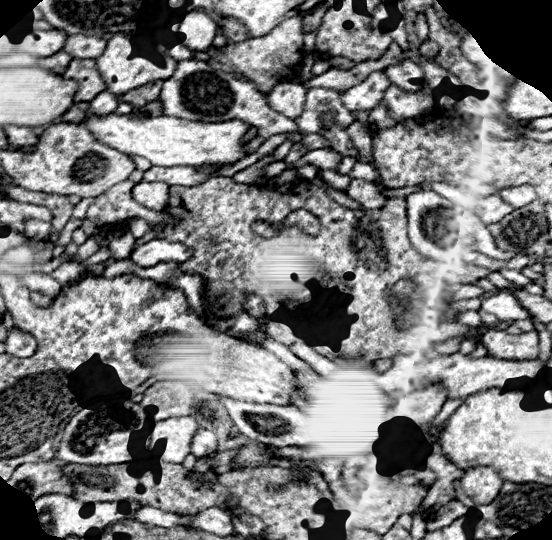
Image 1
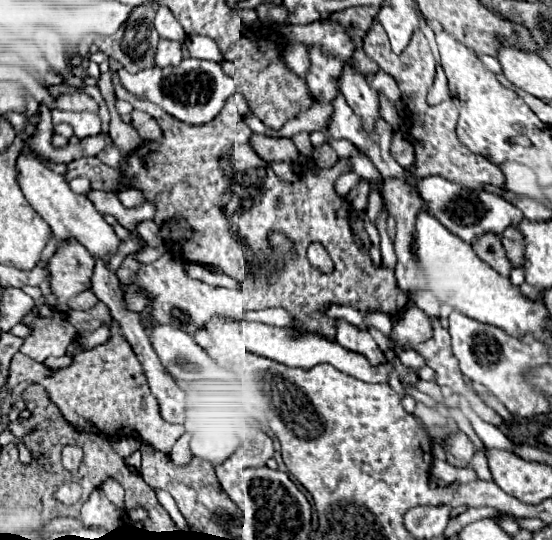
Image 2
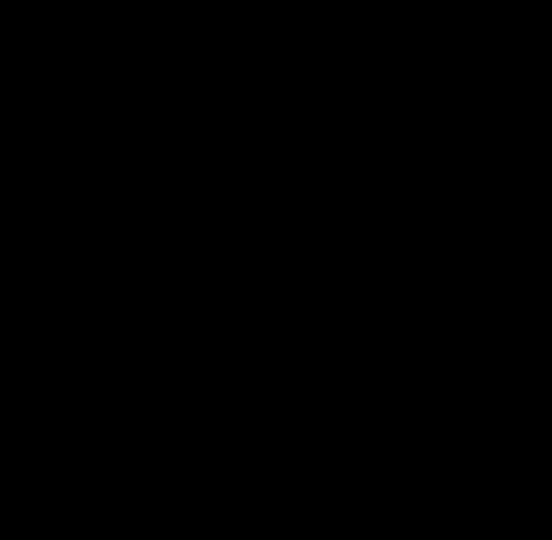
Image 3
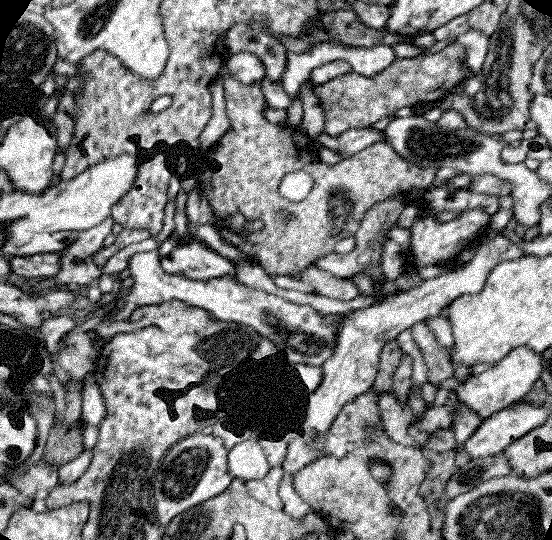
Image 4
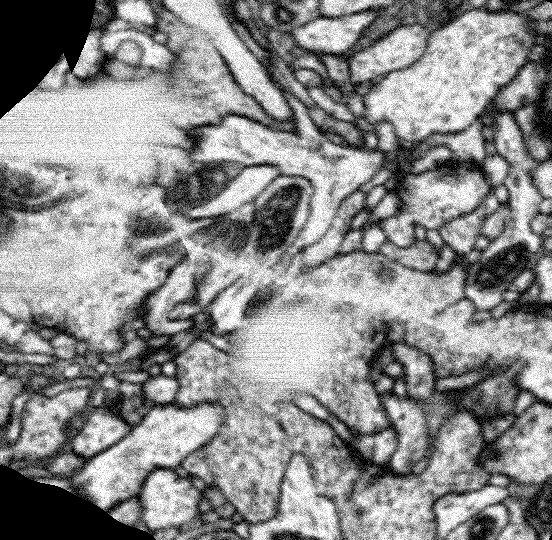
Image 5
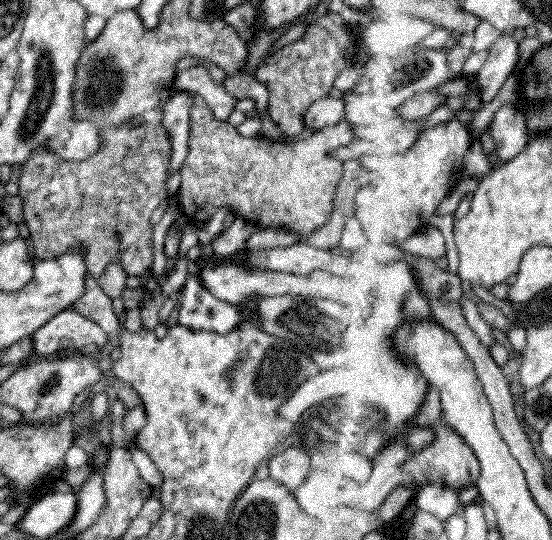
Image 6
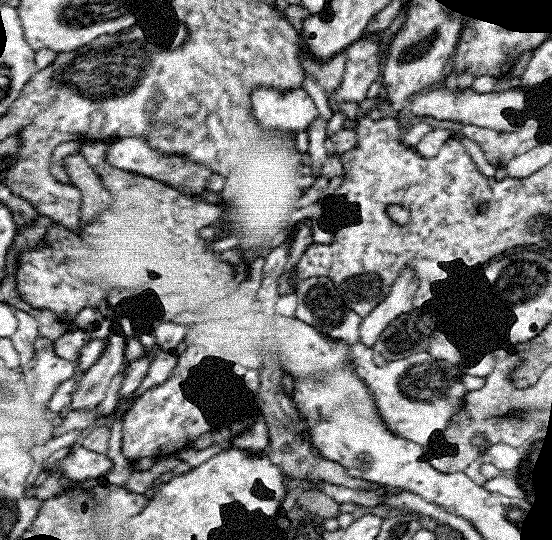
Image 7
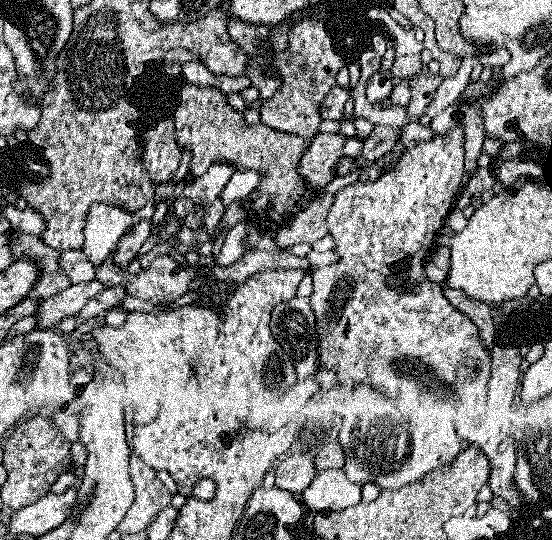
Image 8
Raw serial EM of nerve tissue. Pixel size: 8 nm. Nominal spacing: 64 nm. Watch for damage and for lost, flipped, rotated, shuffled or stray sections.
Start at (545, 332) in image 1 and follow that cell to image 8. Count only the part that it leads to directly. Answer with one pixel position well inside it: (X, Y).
(526, 228)

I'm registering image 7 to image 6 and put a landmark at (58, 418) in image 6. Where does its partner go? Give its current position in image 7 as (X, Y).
(449, 63)

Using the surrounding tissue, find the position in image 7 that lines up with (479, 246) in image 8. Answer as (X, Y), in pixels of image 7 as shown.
(218, 478)

